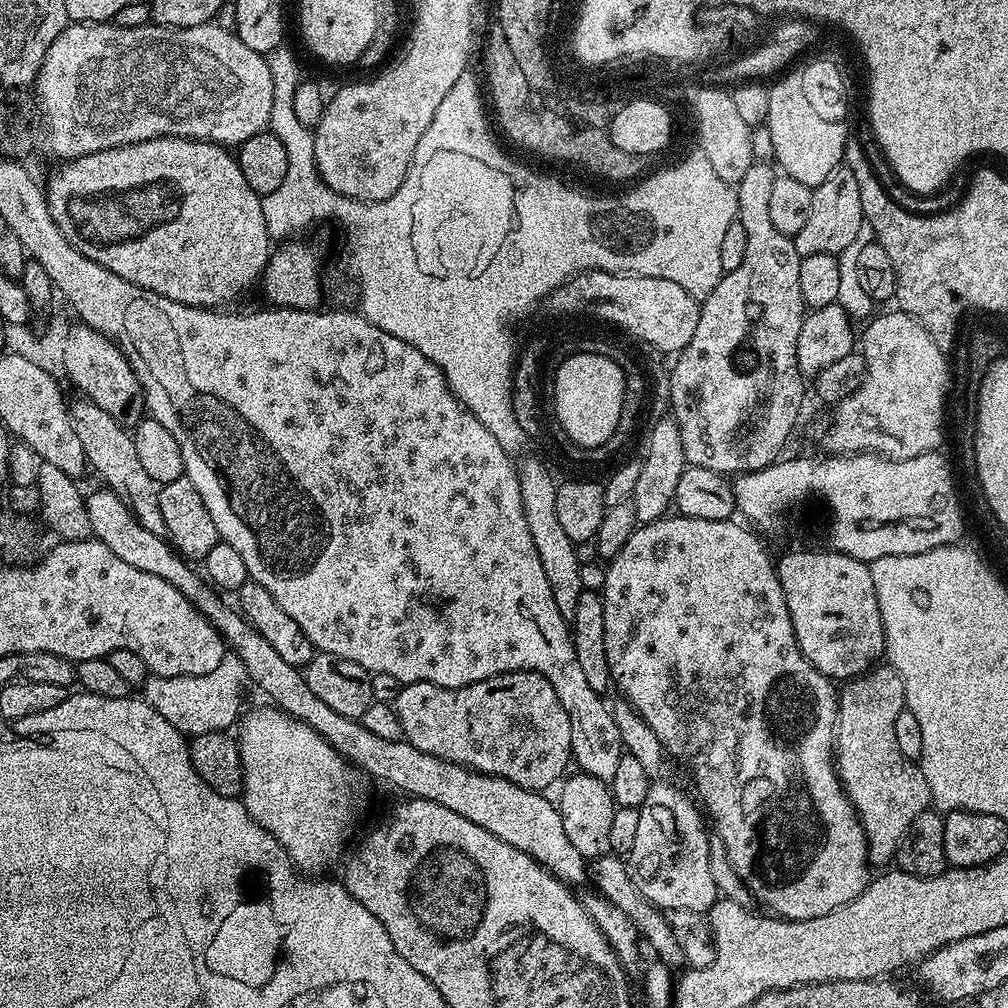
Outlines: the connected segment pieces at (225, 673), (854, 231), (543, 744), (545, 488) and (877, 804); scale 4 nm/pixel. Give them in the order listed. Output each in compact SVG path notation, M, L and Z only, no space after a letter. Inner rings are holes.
M226 656L210 673L184 676L149 675L142 685L142 698L150 707L166 719L170 725L187 737L204 733L223 732L237 723L240 713L240 698L247 686L247 672L242 662L233 656Z
M847 166L834 169L826 182L812 189L810 198L810 214L802 230L796 235L796 249L803 258L810 254L830 254L840 256L852 247L854 238L858 238L858 230L864 221L862 210L862 194L858 194L858 182Z
M507 672L461 688L434 686L419 680L403 685L394 707L402 724L404 740L410 746L436 758L471 768L482 775L497 776L517 786L543 793L569 771L568 764L570 768L572 760L570 718L566 710L562 710L562 702L558 702L554 686L550 686L550 682L546 682L546 678L537 672Z
M528 460L518 468L520 490L522 492L522 506L526 514L526 524L530 526L530 538L534 538L534 550L538 550L538 558L542 561L542 570L546 570L546 582L550 582L550 594L554 594L554 606L558 606L558 614L571 622L574 610L578 607L578 598L586 590L582 565L576 545L562 530L558 523L558 510L556 509L557 481L552 481L548 468L536 460Z
M890 666L880 667L873 667L861 675L852 677L839 689L840 709L836 715L836 743L834 745L836 775L839 776L840 785L850 798L860 824L864 828L868 839L868 858L873 865L884 864L895 857L906 830L910 830L910 822L914 822L918 814L929 811L932 799L919 763L906 758L906 754L898 750L898 741L894 735L894 722L898 719L898 714L906 710L904 683Z

